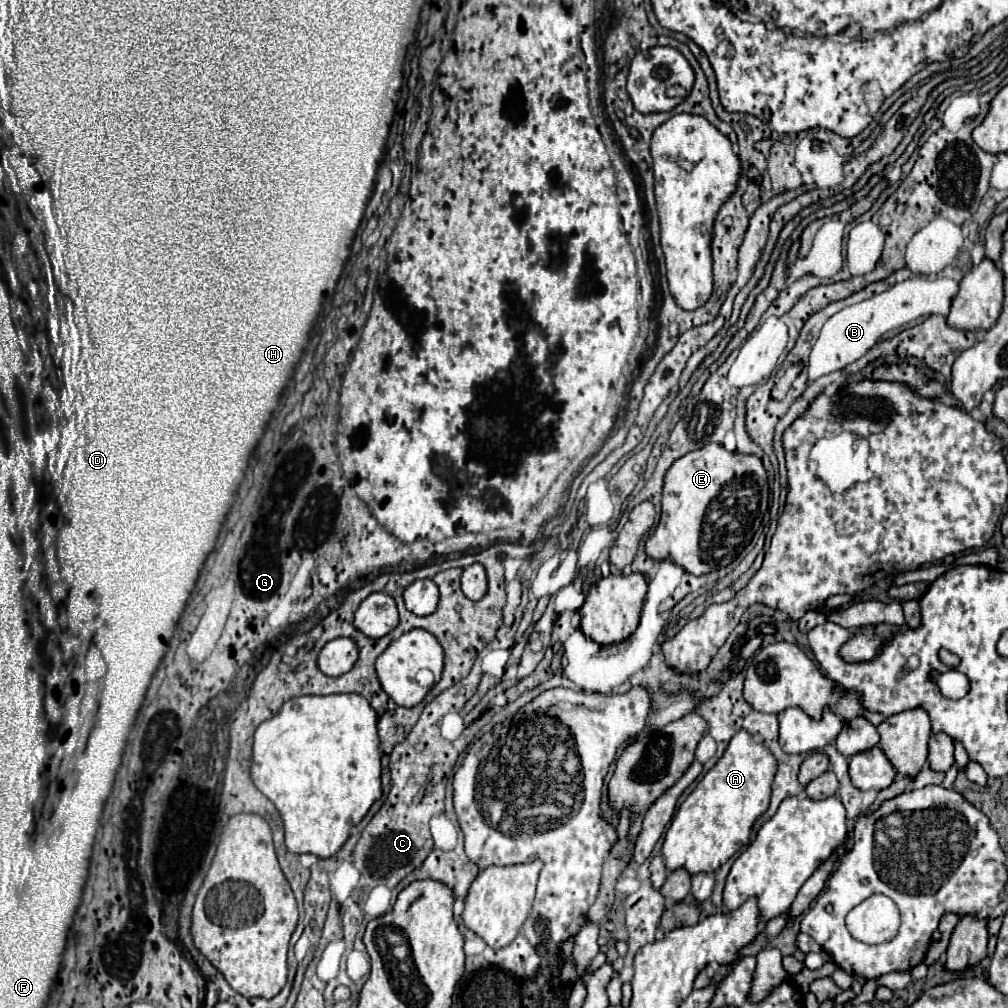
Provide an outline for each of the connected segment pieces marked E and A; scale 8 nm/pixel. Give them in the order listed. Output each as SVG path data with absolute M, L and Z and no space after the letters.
M704 445L680 457L666 473L662 515L652 537L646 541L646 555L656 561L670 559L692 575L704 575L730 565L752 541L768 513L768 477L756 455L730 453L722 445Z
M744 729L738 731L720 761L698 781L696 789L686 797L686 801L678 807L676 817L672 819L664 843L662 843L662 857L668 871L686 869L692 877L696 873L714 873L722 863L726 863L740 847L744 847L750 839L750 831L754 821L768 809L770 803L770 785L776 775L776 759L774 755L758 741L752 739L750 733Z

